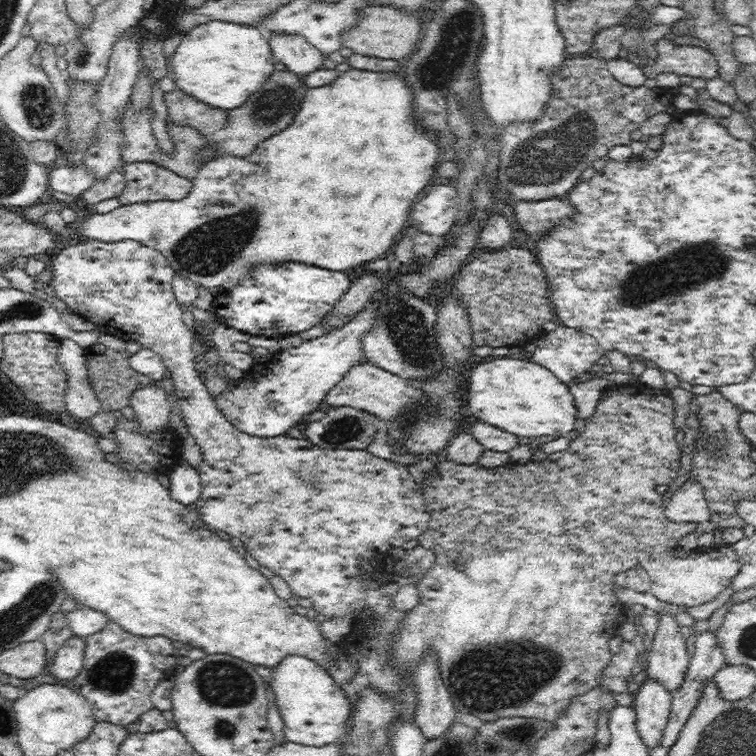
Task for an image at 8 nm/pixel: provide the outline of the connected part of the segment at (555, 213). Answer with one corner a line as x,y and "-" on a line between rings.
549,198
544,200
519,200
515,205
515,217
522,229
539,239
544,233
554,228
566,217
575,213
573,204
566,198

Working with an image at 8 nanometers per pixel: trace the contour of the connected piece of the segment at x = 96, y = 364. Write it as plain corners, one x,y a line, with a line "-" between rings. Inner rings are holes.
102,343
92,344
85,348
87,375
96,398
100,401
101,410
105,413
119,412
124,406
130,405
130,398
134,390
142,386
148,386
152,379
133,369
129,365
128,352
117,352
108,349

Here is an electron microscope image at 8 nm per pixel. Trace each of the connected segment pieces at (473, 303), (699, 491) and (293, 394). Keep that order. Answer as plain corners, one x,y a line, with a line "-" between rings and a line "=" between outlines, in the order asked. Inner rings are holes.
506,246
505,250
483,252
470,264
466,263
455,275
450,292
451,296
457,298
465,306
473,344
475,346
487,344
492,348
498,348
498,346
524,346
532,342
537,335
544,333
542,324
554,318
552,308
550,308
551,300
546,298
548,287
548,277
537,256
526,248
=
688,480
666,503
665,515
671,522
704,524
710,518
705,491
697,480
=
370,300
360,312
353,315
340,328
328,331
321,337
304,341
298,347
281,349
275,358
267,360
265,363
255,362
254,366
251,366
238,381
237,386
227,387
224,392
220,392
220,396
215,399
216,406
234,427
246,434
262,437
286,435
288,430
298,421
306,420
311,412
318,410
326,393
344,378
352,366
364,362
362,336
366,332
370,332
376,326
377,321
376,309

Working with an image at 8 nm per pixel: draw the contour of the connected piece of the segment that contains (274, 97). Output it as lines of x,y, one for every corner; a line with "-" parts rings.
286,69
275,70
270,75
270,78
266,80
266,84
258,90
258,96
252,94
242,106
238,106
238,108
233,108
232,110
204,104
204,102
188,96
188,93
182,91
178,86
172,92
165,93
163,99
167,106
168,120
170,123
176,124
177,126
189,126
204,135
204,139
206,139
206,148
202,152
202,164
204,164
206,161
214,157
219,157
220,155
248,156
264,139
283,132
292,124
294,118
298,115
307,89
303,82
303,77
298,77
295,72

